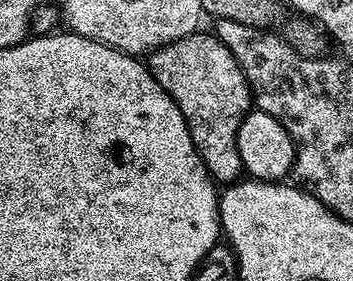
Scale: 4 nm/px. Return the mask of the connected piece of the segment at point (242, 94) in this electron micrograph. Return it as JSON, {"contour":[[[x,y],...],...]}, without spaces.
{"contour":[[[197,30],[157,48],[147,57],[152,76],[170,94],[188,124],[200,163],[217,185],[235,184],[244,172],[236,149],[236,135],[254,101],[234,54],[211,31]]]}

